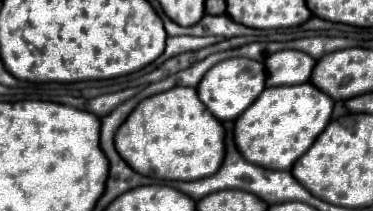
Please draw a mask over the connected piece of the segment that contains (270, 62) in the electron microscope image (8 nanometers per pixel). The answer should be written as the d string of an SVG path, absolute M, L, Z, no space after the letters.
M298 50L274 52L264 60L266 68L266 86L276 84L304 84L310 80L316 60Z

